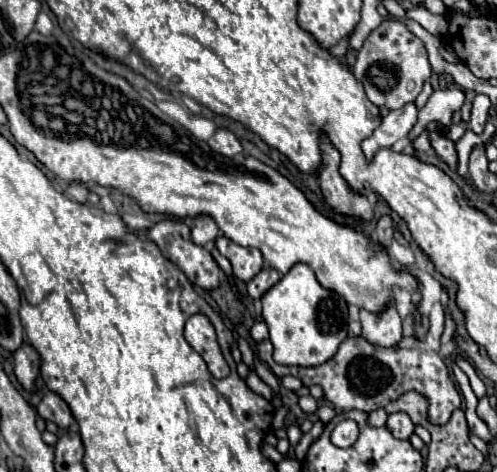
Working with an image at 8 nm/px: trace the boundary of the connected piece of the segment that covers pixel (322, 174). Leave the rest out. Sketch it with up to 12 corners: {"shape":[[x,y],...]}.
{"shape":[[320,133],[318,181],[338,213],[370,219],[372,205],[340,175],[340,153]]}

